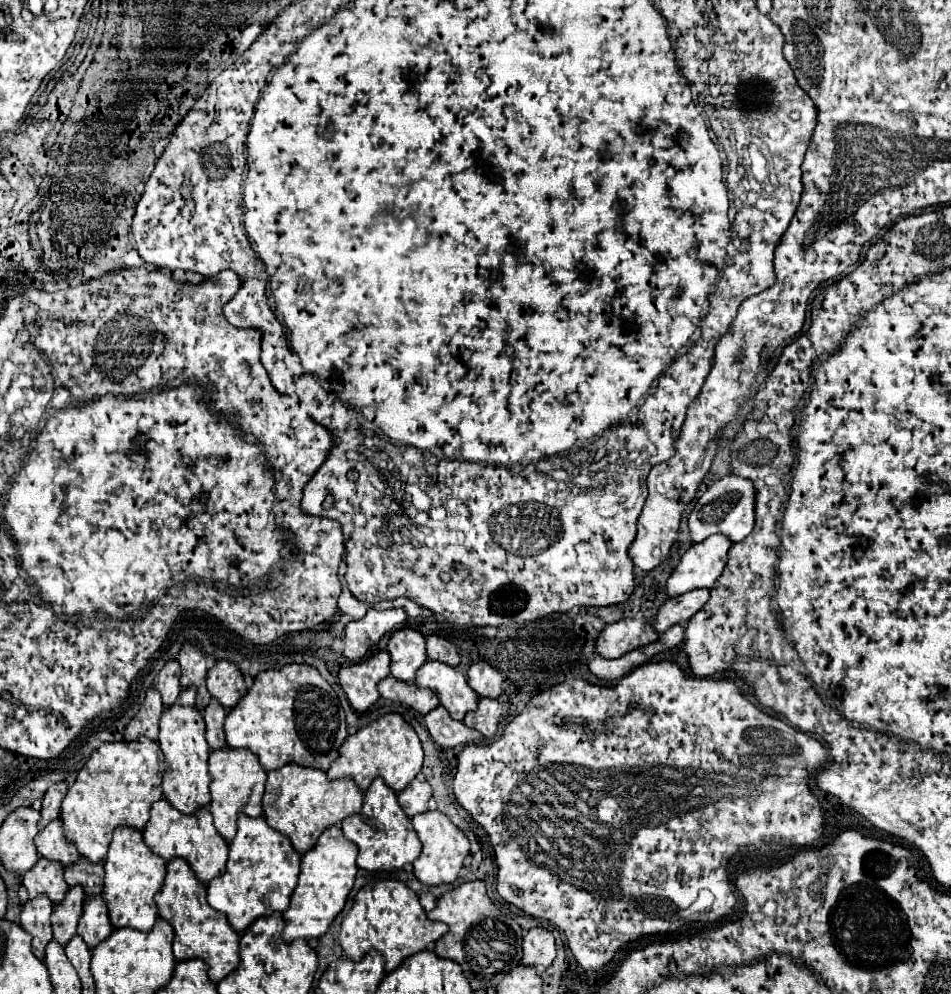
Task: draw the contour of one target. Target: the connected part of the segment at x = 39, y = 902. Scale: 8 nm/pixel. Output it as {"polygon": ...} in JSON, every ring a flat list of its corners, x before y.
{"polygon":[[38,895,34,899,28,899,22,903,20,923,22,927,32,935,32,951,38,959,44,959,44,949,52,941,52,901,48,895]]}

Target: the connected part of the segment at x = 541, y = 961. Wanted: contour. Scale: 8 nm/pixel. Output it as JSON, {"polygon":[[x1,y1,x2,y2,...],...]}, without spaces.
{"polygon":[[534,927,526,933,522,941,522,951,524,951,524,957,522,957,524,965,548,967,556,957,554,935,544,927]]}

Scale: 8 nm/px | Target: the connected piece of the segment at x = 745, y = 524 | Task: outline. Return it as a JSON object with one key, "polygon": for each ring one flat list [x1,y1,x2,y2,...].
{"polygon":[[726,475,718,481,714,481,706,493,696,501,690,517,688,517,688,527,690,527,690,537,692,541,702,541,714,533,726,535,730,541,738,543,746,535,752,533,754,529,754,513,756,513,756,487,750,479,738,477,738,475]]}

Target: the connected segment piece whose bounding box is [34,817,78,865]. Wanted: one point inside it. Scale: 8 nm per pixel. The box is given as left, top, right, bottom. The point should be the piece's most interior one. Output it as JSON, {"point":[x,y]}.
{"point":[51,841]}

